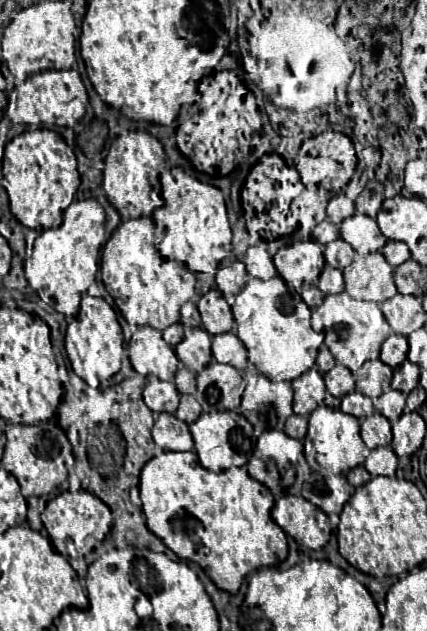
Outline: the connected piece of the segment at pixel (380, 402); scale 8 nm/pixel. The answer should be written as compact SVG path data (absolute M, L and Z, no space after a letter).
M388 389L374 401L374 405L376 405L378 413L382 413L384 417L390 419L390 423L394 423L406 409L406 395L396 389Z

